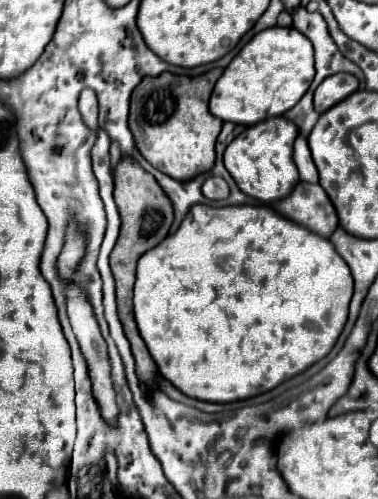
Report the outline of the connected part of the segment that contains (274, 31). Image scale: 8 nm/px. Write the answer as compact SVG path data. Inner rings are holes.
M272 26L258 32L228 64L210 96L210 112L224 122L254 126L290 110L314 80L314 50L296 28Z

